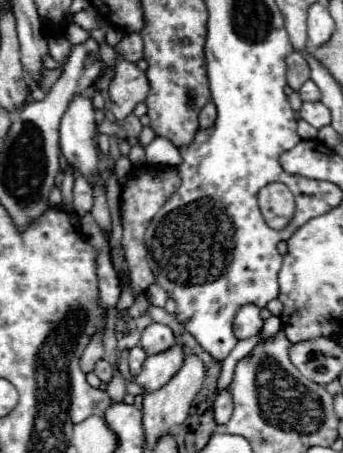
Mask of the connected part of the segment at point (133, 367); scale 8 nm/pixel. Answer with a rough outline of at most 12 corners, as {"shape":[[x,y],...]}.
{"shape":[[135,346],[129,350],[131,376],[141,372],[147,354]]}

